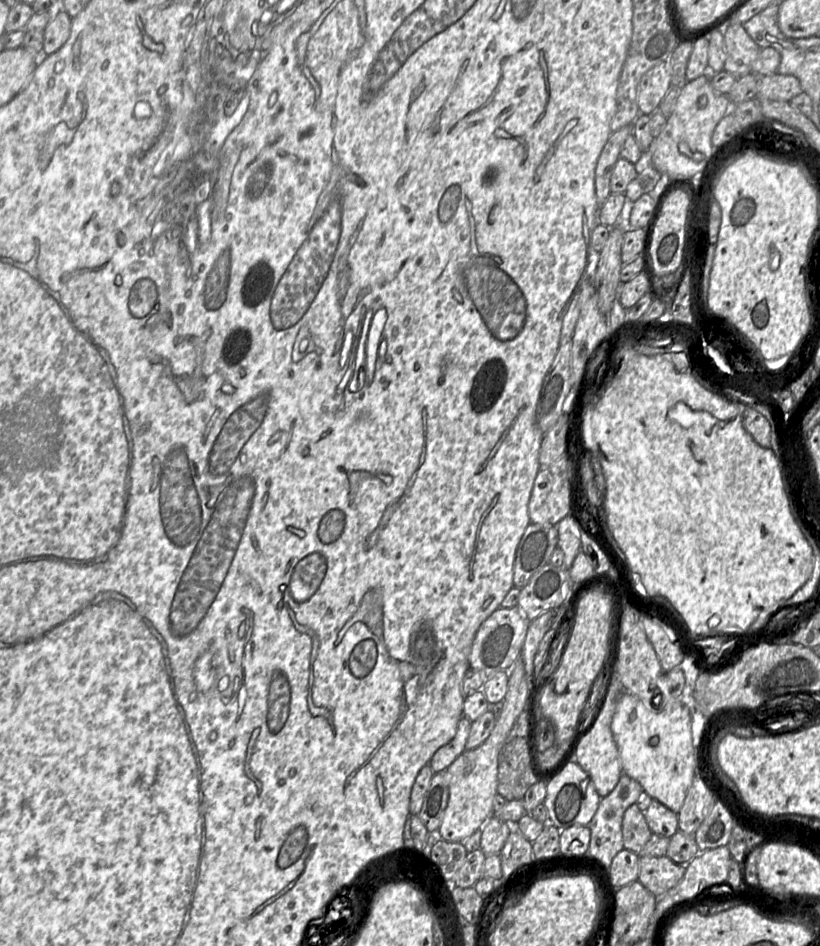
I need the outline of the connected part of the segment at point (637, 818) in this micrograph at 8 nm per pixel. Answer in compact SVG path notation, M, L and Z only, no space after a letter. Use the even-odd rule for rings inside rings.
M632 804L625 811L622 820L623 846L636 854L640 853L652 836L643 812L637 804Z

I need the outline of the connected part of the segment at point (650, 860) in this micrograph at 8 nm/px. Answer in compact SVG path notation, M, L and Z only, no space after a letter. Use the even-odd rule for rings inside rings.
M666 855L640 857L638 881L656 897L675 887L685 874L685 865L673 862Z

